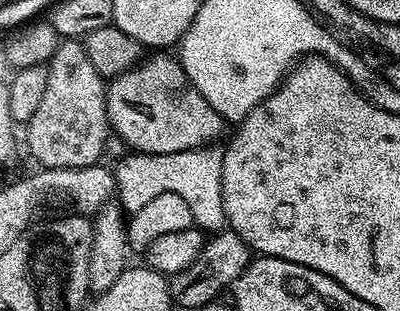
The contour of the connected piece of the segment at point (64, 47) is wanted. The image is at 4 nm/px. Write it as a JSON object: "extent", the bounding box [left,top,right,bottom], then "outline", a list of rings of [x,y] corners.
{"extent":[24,37,110,169],"outline":[[[76,37],[65,38],[58,45],[47,64],[48,76],[46,77],[46,94],[43,95],[34,117],[26,125],[28,131],[24,139],[28,142],[28,151],[37,159],[41,168],[53,167],[54,169],[82,169],[94,167],[101,162],[100,154],[110,139],[108,114],[106,113],[106,80],[94,69],[90,57],[86,57],[83,42]]]}

